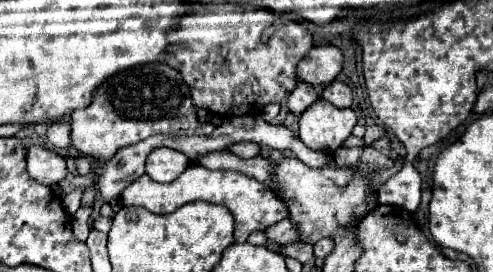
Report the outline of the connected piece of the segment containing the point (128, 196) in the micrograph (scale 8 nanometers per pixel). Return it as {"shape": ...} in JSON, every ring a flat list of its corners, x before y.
{"shape":[[190,164,182,172,182,176,170,184,154,182,144,174,122,192,122,200,124,200,124,206,144,206,146,210,150,210,154,214,172,214,180,206,184,206,188,202,196,202,196,200,222,204,222,206,230,208,234,214,234,220,236,220,234,240,236,242,246,242,246,238,254,230,264,232,268,226,288,218,288,208,284,208,284,202,266,184,244,176,242,172,208,170,200,164]]}

